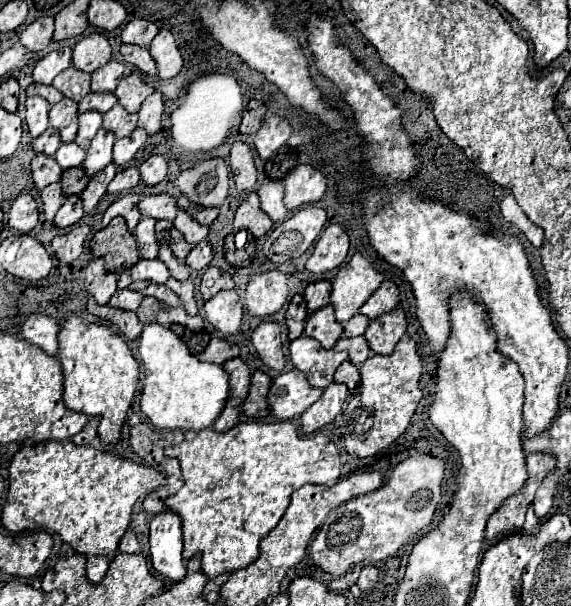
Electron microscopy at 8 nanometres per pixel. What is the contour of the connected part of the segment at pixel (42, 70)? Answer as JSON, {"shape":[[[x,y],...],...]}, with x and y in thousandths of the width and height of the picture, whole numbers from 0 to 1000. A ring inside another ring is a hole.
{"shape":[[[114,76],[114,79],[103,79],[103,83],[93,83],[89,89],[82,89],[79,96],[72,96],[65,106],[61,106],[61,116],[58,116],[58,132],[68,135],[68,139],[89,139],[93,129],[110,119],[114,112],[124,109],[124,79]]]}

